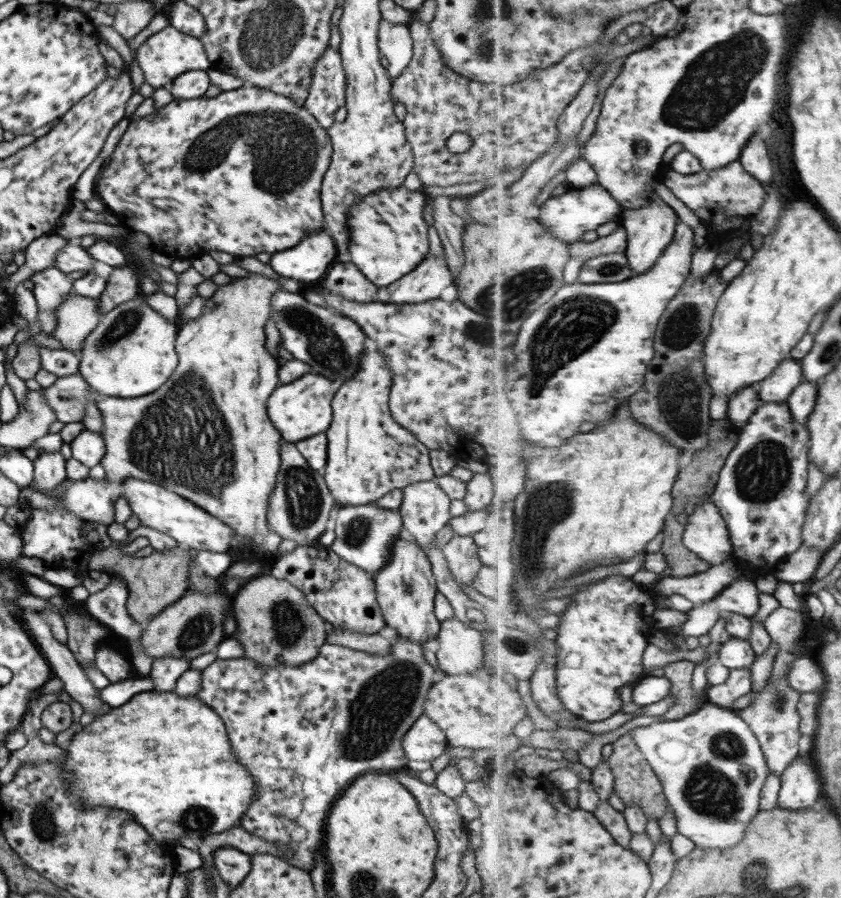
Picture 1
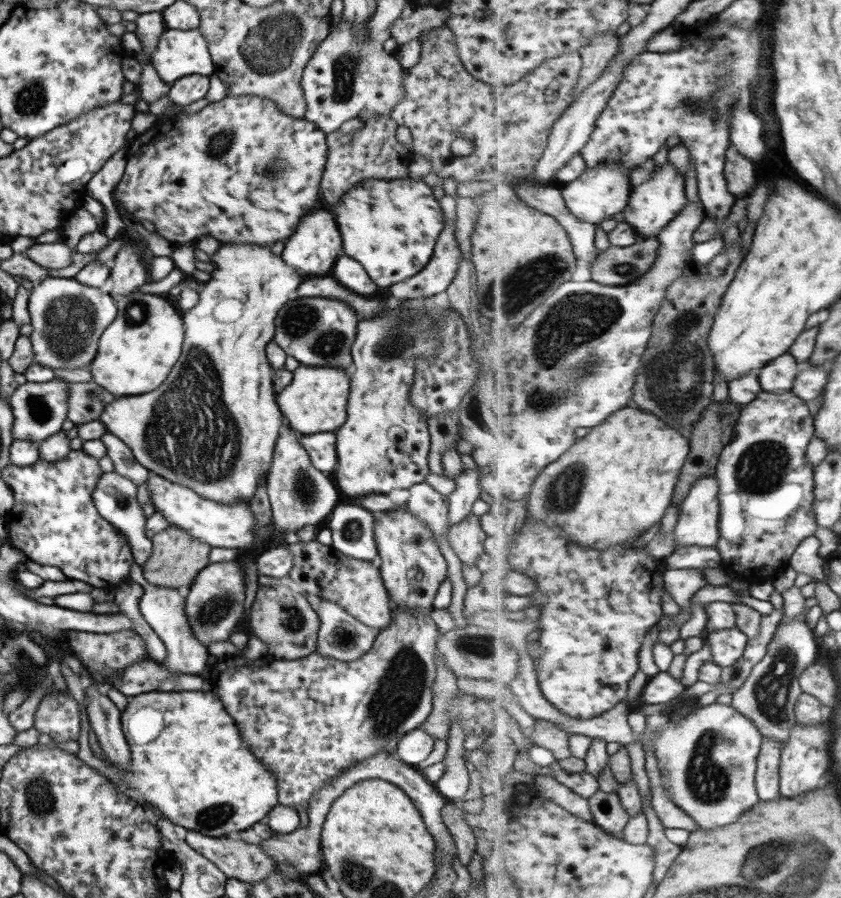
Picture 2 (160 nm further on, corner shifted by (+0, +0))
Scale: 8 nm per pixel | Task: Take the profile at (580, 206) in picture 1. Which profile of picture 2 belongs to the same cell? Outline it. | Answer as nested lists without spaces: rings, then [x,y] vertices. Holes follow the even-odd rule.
[[[613,163],[612,165],[597,166],[596,169],[587,167],[577,180],[566,183],[562,190],[564,199],[571,212],[582,221],[590,222],[597,226],[600,222],[605,222],[605,220],[612,218],[614,214],[624,212],[632,196],[633,186],[628,170],[621,163]]]

